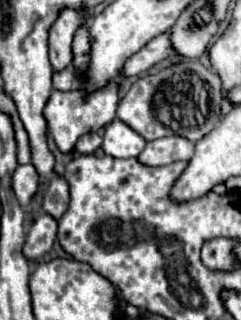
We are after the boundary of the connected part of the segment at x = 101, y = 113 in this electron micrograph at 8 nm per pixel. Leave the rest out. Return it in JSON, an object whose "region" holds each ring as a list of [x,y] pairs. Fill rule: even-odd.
{"region":[[[111,83],[111,87],[103,87],[103,91],[95,91],[95,95],[75,95],[75,91],[67,91],[67,93],[53,91],[51,93],[51,99],[47,101],[47,107],[43,113],[47,119],[49,131],[61,153],[71,153],[81,135],[89,131],[97,131],[115,119],[115,109],[119,101],[117,89],[119,85]]]}

